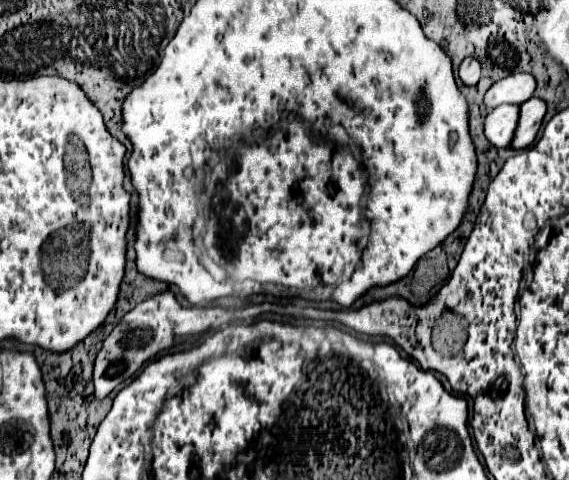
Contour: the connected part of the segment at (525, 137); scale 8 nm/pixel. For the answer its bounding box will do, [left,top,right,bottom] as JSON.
[512,97,548,149]

